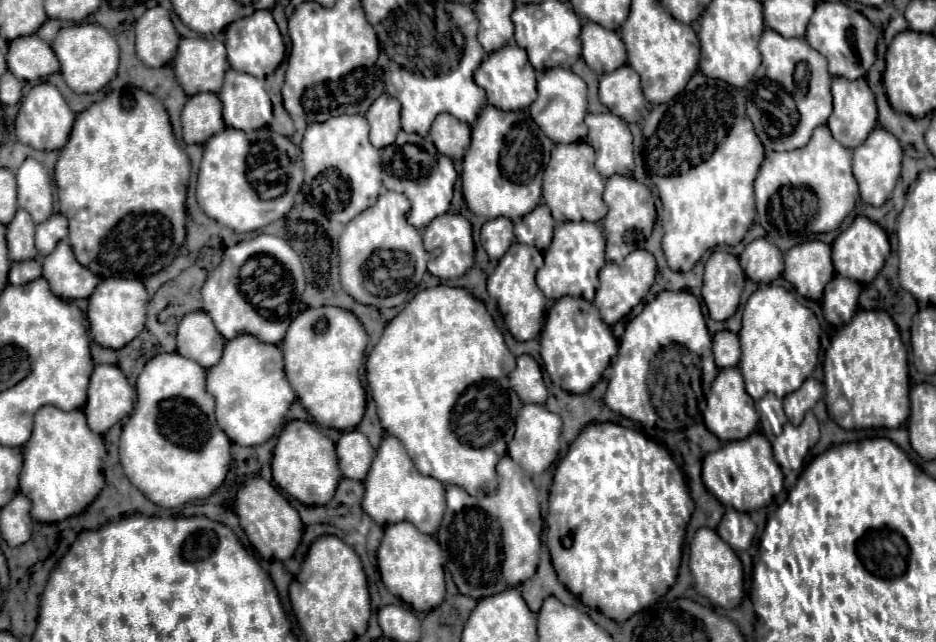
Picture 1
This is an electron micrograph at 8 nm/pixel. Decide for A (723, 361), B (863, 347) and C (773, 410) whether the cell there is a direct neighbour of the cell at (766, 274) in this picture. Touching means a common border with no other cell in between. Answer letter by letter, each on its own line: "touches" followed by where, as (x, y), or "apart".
A: apart
B: apart
C: apart

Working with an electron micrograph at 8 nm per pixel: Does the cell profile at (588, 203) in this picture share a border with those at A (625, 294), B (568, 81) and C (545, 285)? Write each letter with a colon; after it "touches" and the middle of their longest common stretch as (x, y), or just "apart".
A: apart
B: touches (568, 143)
C: touches (578, 221)

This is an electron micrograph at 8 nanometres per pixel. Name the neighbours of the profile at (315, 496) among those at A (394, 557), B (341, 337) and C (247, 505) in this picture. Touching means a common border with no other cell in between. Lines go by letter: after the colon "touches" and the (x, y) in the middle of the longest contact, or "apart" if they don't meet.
A: apart
B: touches (315, 424)
C: touches (281, 491)

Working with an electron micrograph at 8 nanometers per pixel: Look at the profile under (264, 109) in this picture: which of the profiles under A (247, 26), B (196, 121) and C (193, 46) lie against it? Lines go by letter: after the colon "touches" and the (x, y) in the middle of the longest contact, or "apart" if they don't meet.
A: touches (245, 72)
B: touches (222, 109)
C: touches (223, 79)

